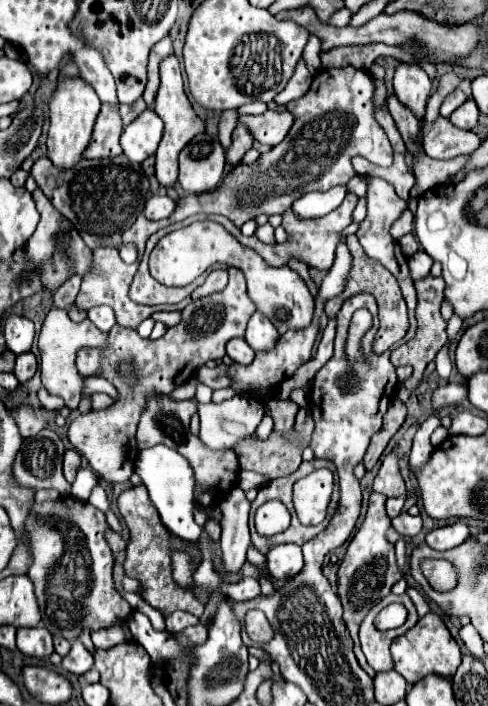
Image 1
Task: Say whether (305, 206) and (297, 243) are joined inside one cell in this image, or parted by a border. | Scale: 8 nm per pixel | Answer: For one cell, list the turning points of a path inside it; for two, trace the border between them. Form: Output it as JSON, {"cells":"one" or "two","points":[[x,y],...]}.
{"cells":"two","points":[[292,206],[297,218],[320,218],[336,209],[336,207],[339,207],[346,198],[347,193]]}

